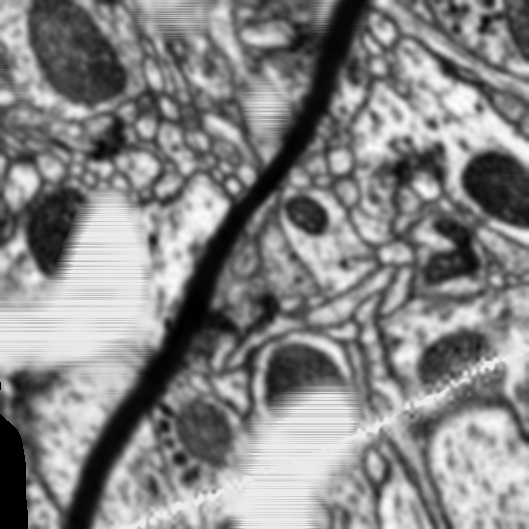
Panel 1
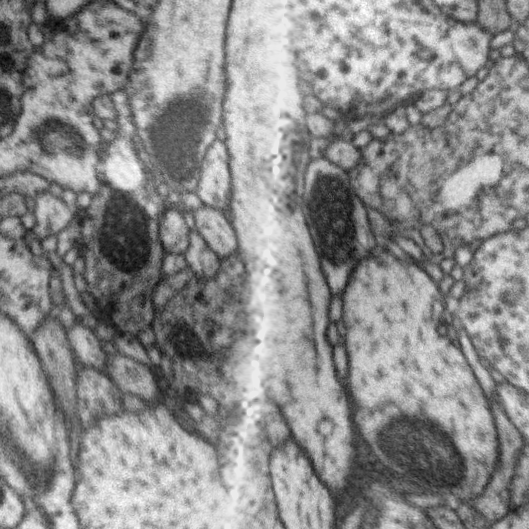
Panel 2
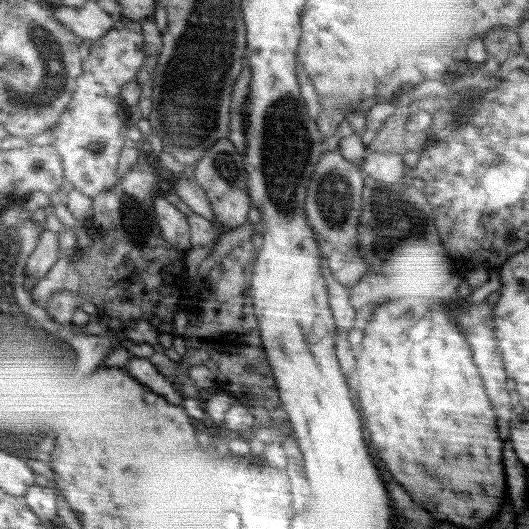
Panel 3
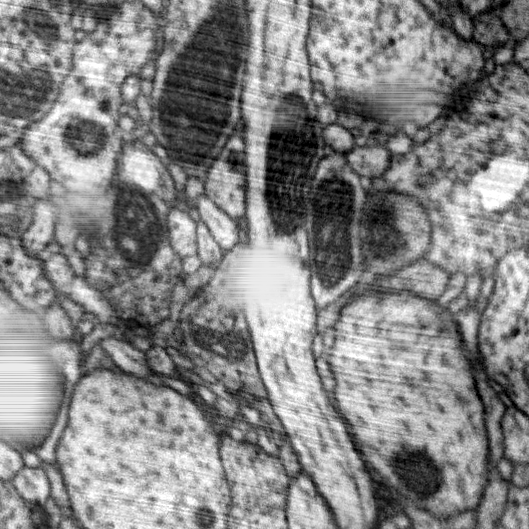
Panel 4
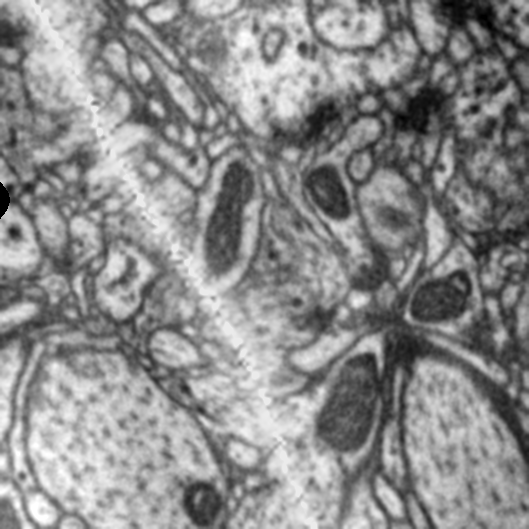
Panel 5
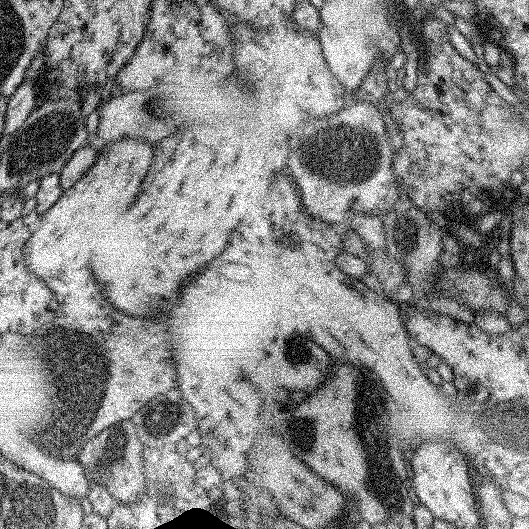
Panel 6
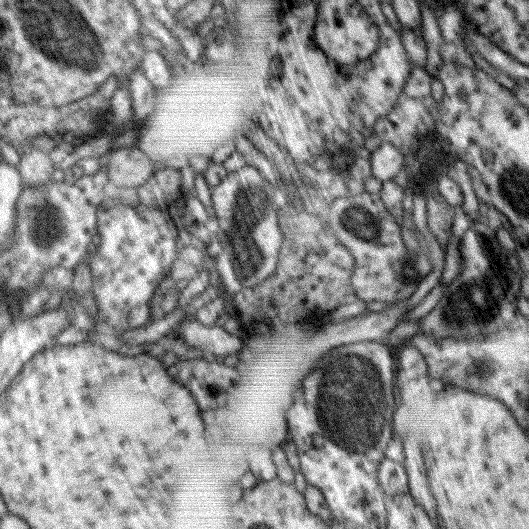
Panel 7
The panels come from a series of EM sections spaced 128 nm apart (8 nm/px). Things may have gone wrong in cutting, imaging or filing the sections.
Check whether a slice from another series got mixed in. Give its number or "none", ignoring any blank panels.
6

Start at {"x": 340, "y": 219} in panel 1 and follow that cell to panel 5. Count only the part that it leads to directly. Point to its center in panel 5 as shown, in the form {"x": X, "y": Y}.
{"x": 330, "y": 193}

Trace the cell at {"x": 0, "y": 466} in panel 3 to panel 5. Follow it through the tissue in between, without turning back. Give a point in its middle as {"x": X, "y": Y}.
{"x": 40, "y": 509}

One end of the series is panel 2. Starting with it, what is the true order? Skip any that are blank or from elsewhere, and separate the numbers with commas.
2, 4, 3, 5, 7, 1

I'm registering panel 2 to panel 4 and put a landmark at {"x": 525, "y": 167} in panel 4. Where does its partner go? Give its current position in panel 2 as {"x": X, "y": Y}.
{"x": 512, "y": 161}

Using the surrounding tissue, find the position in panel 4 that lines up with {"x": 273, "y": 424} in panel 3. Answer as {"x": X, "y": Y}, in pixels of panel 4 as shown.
{"x": 274, "y": 422}

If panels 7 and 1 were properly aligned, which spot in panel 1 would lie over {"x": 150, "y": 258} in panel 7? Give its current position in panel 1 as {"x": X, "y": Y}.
{"x": 165, "y": 277}

